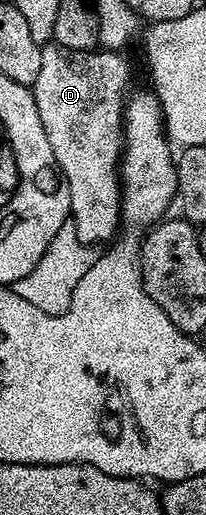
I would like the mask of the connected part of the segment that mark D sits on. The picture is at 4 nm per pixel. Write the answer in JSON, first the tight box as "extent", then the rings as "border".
{"extent":[31,43,130,246],"border":[[[50,43],[42,47],[39,78],[31,85],[39,122],[43,122],[47,142],[51,142],[53,163],[69,192],[71,226],[90,246],[104,245],[119,232],[119,165],[125,102],[130,91],[129,64],[121,55],[117,50],[76,52]]]}

